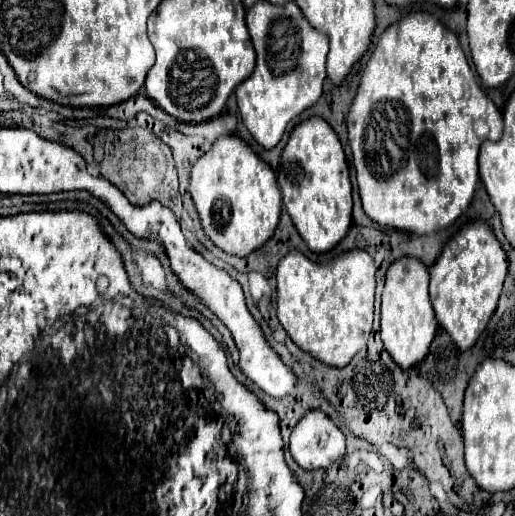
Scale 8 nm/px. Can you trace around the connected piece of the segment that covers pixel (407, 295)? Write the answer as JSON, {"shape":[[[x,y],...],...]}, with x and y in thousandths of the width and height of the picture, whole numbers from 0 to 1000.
{"shape":[[[804,498],[765,506],[750,525],[750,552],[742,564],[742,661],[746,676],[784,715],[816,703],[850,641],[843,599],[831,579],[831,517]]]}

